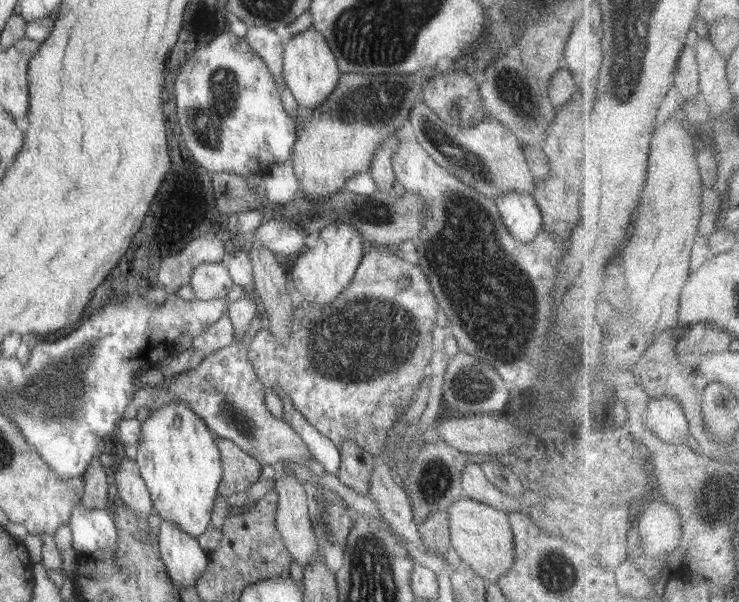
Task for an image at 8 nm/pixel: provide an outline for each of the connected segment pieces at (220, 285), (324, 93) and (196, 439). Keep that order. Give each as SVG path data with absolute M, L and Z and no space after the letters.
M205 262L194 269L189 284L196 299L210 301L225 298L232 289L233 281L226 266L221 262Z
M310 28L292 35L283 45L283 80L300 108L306 112L320 106L336 88L342 75L336 57L322 33Z
M179 400L155 410L141 423L141 440L134 460L148 487L153 510L161 520L173 522L196 539L211 526L210 514L223 477L216 439L202 419Z

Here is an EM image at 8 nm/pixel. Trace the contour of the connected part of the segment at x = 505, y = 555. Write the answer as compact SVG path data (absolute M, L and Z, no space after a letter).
M468 496L453 502L447 511L450 514L448 519L450 546L462 559L463 567L471 569L477 576L492 582L497 581L512 568L514 537L508 513L495 510Z

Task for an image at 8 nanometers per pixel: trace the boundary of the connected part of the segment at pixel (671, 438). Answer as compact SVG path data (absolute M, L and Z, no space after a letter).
M666 395L650 400L648 410L648 424L655 434L666 442L682 444L690 442L693 436L691 420L687 415L683 402L678 397Z

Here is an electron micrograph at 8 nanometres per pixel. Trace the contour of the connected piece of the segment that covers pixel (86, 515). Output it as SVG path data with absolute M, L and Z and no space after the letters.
M80 500L68 520L73 533L72 546L78 556L96 551L111 551L117 544L117 528L109 509L87 509Z

